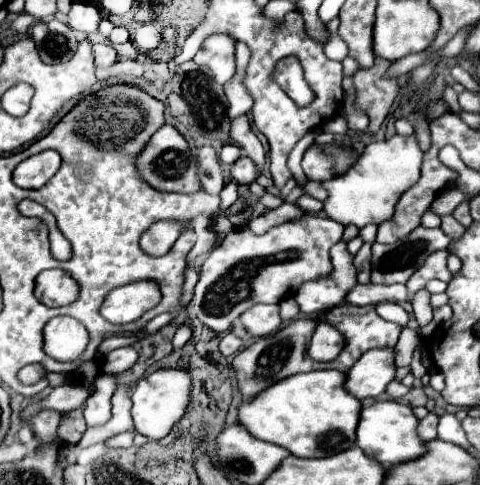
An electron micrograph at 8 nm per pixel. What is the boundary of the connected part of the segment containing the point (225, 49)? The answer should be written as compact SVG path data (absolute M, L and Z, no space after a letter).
M224 34L210 36L193 58L193 62L198 68L212 70L214 80L218 84L226 84L236 72L234 40Z

